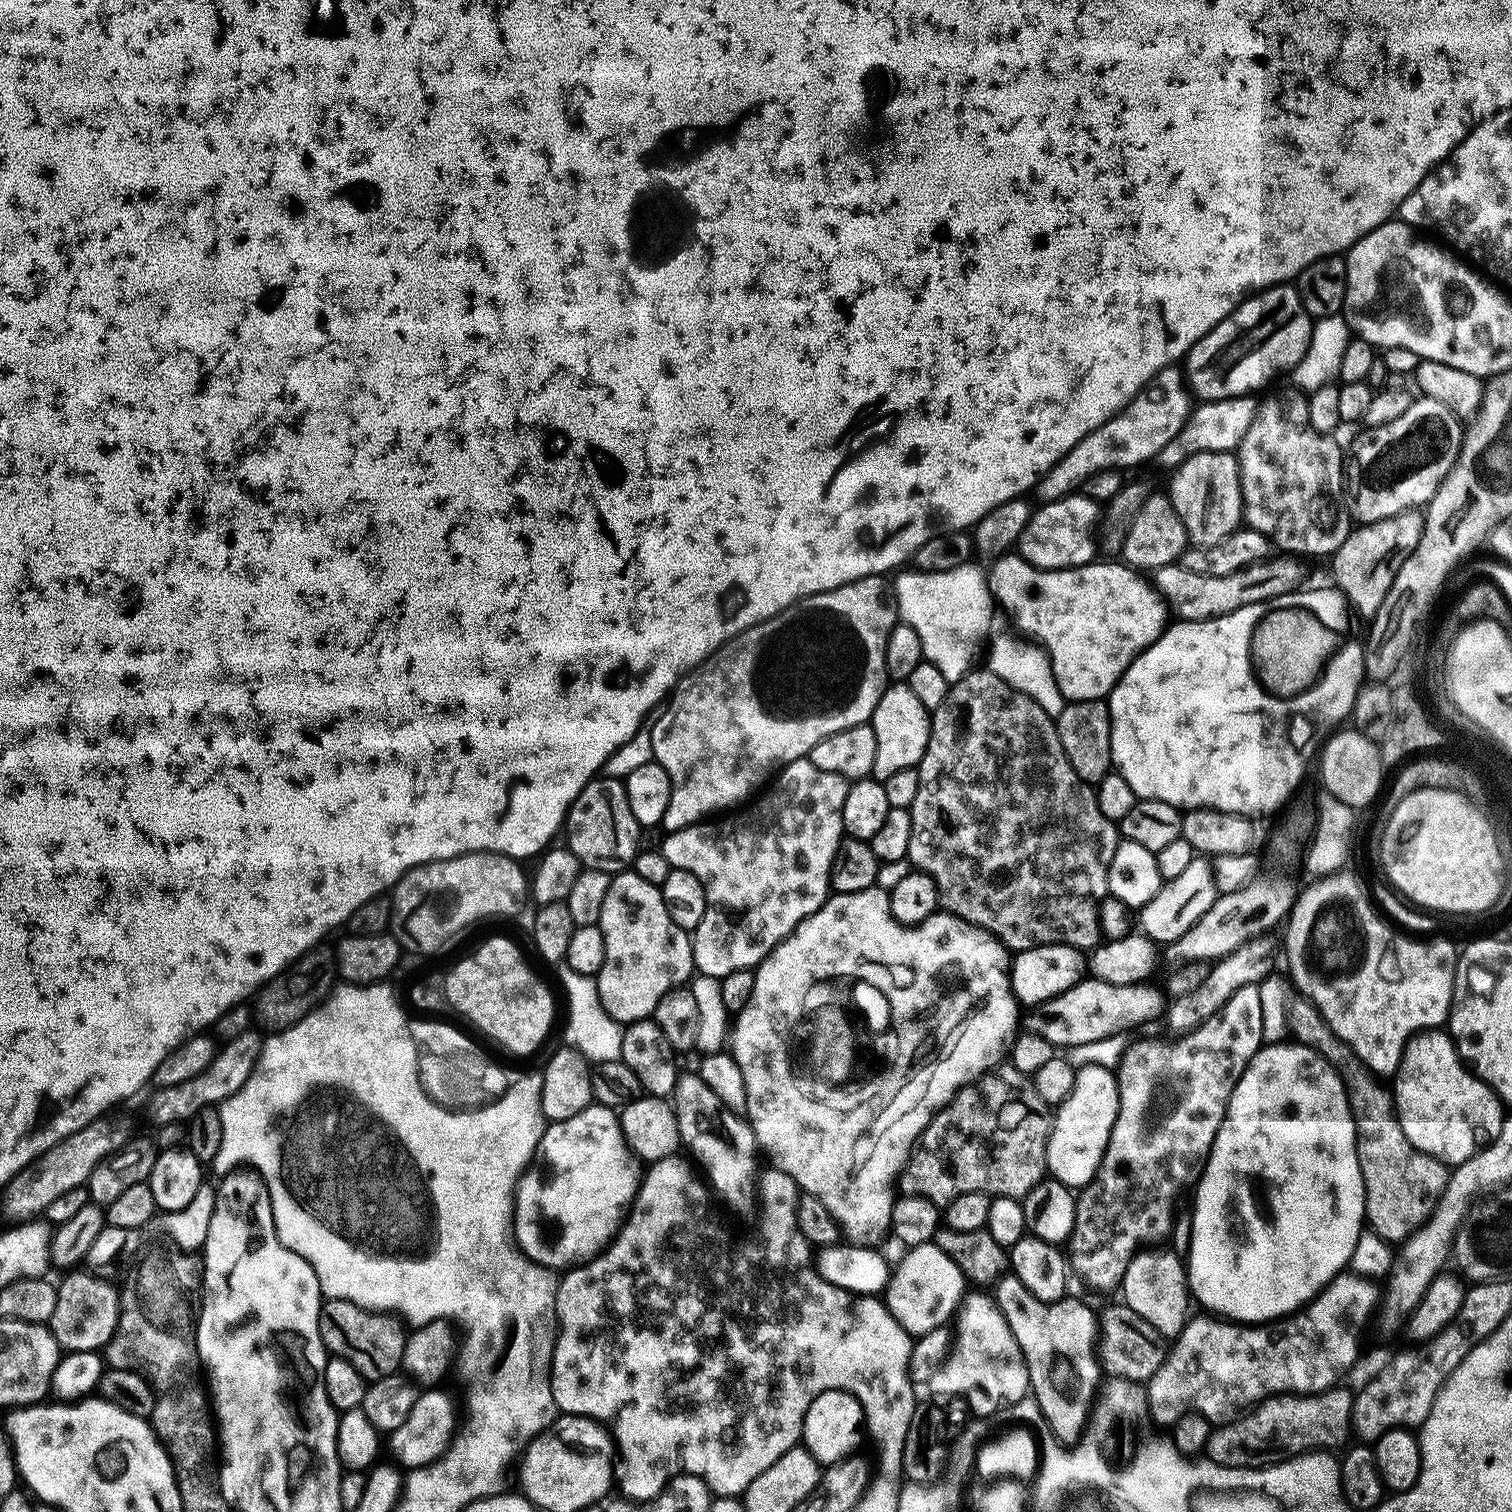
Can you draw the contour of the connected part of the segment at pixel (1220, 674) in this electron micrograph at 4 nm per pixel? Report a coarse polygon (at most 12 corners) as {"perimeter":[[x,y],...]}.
{"perimeter":[[1261,605],[1177,619],[1108,693],[1139,799],[1261,818],[1328,724],[1261,687]]}

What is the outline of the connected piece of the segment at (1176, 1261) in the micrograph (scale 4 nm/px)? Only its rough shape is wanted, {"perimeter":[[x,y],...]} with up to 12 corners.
{"perimeter":[[1142,1250],[1122,1300],[1161,1336],[1190,1319],[1188,1270],[1173,1251]]}

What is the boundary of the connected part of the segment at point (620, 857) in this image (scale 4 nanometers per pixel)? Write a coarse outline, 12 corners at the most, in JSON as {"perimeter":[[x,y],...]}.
{"perimeter":[[601,775],[568,808],[584,868],[625,871],[641,851],[623,779]]}

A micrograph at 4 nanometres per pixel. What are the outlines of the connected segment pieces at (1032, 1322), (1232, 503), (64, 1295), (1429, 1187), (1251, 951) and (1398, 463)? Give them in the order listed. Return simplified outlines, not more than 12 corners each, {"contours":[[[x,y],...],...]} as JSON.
{"contours":[[[1015,1274],[994,1299],[1024,1355],[1030,1392],[1057,1439],[1075,1445],[1076,1348],[1046,1332],[1046,1306]],[[1203,452],[1166,495],[1205,548],[1241,527],[1240,463]],[[72,1270],[48,1319],[65,1353],[110,1342],[120,1296],[99,1275]],[[1303,998],[1291,1039],[1348,1091],[1367,1227],[1407,1240],[1449,1165],[1412,1146],[1391,1091]],[[1256,936],[1209,967],[1198,990],[1166,1008],[1173,1033],[1192,1032],[1242,986],[1273,971],[1278,944]],[[1442,402],[1365,427],[1346,464],[1360,524],[1419,509],[1464,440]]]}

